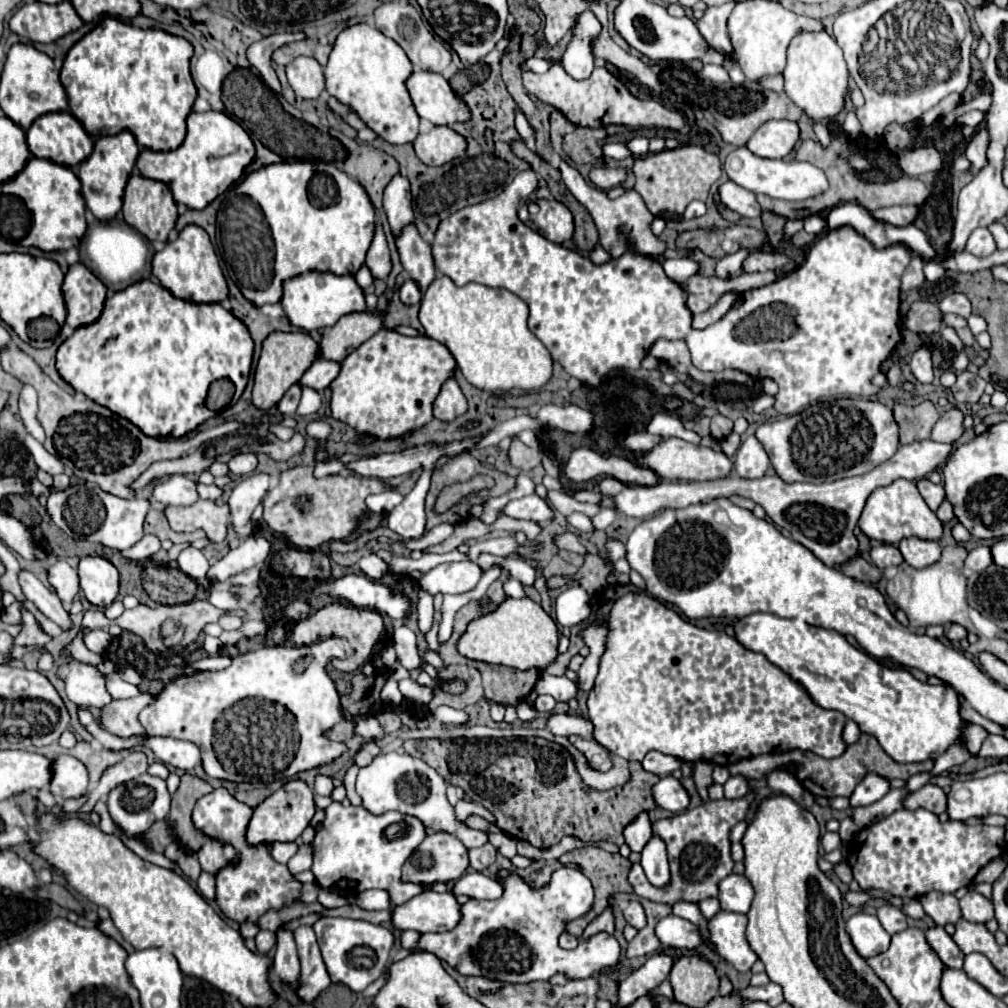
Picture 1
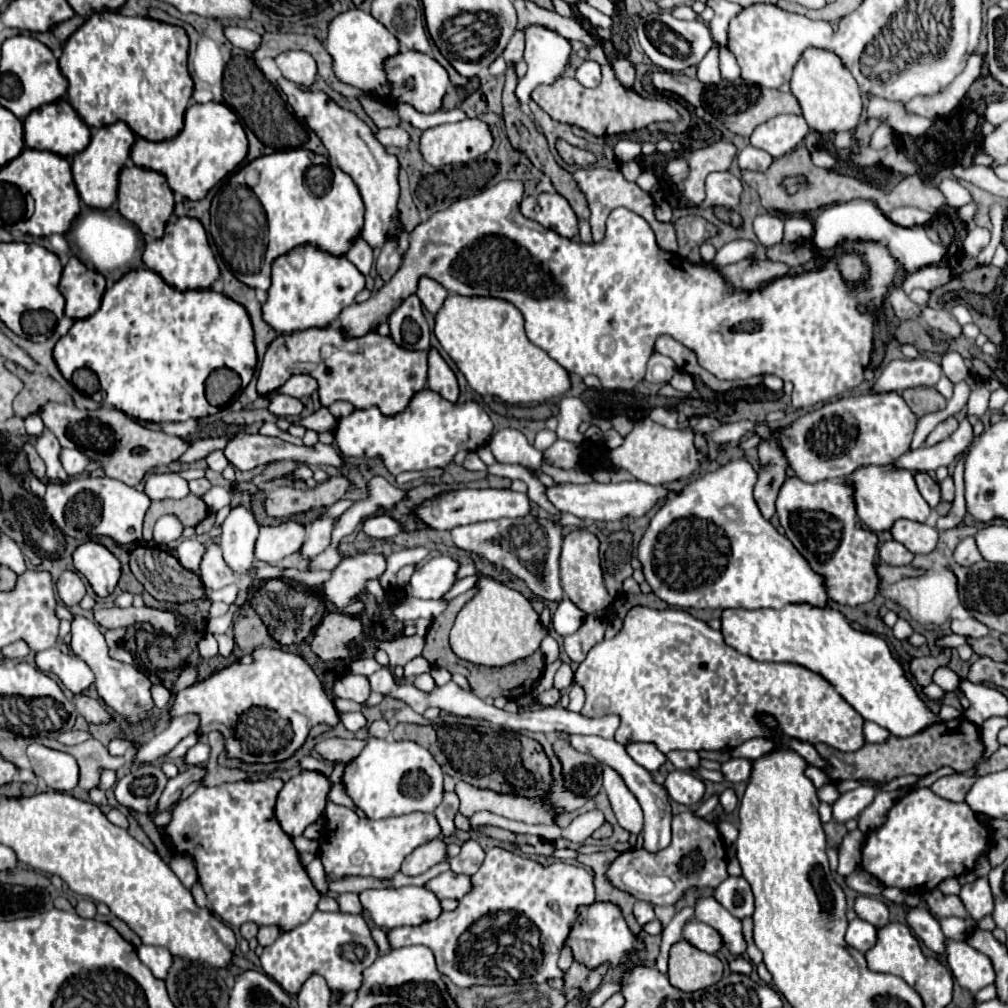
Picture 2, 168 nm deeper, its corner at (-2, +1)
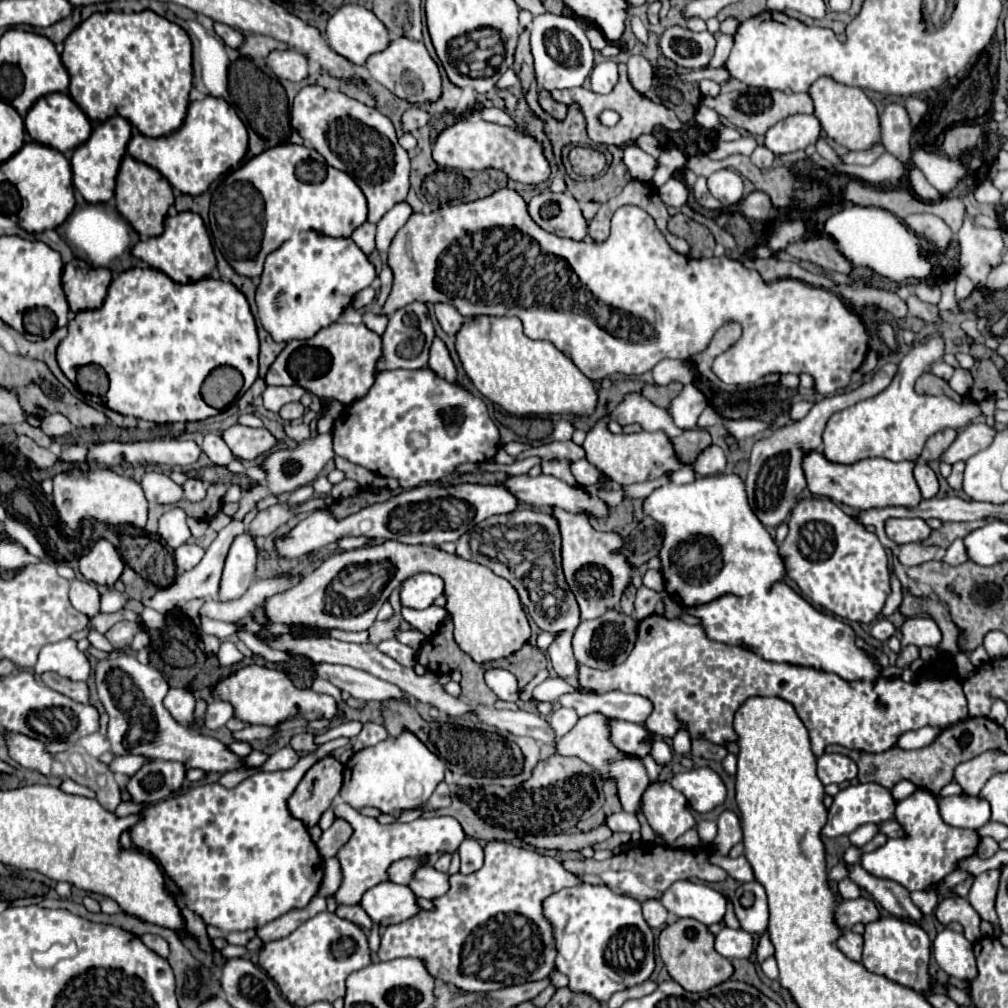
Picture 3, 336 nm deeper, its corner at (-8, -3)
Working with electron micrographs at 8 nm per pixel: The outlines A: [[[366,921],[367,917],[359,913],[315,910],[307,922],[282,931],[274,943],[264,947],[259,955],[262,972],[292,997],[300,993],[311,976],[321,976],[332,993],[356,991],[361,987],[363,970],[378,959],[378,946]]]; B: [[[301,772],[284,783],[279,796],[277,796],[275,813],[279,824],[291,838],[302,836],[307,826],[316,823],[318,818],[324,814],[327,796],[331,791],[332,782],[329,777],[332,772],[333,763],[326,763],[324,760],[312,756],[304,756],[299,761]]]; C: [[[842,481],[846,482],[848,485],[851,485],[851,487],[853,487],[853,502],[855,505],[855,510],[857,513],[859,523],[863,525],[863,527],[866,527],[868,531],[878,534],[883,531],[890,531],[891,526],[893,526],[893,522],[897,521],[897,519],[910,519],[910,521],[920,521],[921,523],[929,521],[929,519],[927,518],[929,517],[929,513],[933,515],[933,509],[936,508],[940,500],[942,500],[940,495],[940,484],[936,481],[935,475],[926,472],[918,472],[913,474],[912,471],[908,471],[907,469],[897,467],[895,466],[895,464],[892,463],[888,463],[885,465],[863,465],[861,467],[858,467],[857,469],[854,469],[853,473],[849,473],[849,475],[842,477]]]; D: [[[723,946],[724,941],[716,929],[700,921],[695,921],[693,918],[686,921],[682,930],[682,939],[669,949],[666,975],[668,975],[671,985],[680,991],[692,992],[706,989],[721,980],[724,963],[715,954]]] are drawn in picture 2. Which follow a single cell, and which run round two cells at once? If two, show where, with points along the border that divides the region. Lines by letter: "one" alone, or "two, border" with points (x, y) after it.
A: one
B: two, border (301, 770), (316, 769), (328, 778)
C: two, border (914, 474), (913, 478), (918, 492), (932, 509)
D: two, border (682, 939), (688, 940), (700, 950), (714, 954)

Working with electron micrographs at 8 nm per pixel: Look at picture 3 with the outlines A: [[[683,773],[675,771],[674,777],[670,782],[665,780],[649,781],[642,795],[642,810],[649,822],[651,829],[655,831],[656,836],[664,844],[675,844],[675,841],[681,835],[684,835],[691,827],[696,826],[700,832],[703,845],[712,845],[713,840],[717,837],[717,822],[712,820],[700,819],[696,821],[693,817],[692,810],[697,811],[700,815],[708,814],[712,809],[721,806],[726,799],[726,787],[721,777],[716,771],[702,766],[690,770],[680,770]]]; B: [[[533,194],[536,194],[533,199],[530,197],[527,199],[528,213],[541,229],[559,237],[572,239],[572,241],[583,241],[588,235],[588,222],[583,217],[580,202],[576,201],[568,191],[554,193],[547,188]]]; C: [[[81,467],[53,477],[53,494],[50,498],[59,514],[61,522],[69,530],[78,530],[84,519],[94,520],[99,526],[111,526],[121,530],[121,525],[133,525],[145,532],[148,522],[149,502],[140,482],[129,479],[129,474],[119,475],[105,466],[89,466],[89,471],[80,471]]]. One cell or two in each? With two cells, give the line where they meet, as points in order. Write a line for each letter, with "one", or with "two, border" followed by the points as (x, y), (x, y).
A: two, border (670, 782), (684, 796), (687, 804), (692, 809)
B: one
C: one

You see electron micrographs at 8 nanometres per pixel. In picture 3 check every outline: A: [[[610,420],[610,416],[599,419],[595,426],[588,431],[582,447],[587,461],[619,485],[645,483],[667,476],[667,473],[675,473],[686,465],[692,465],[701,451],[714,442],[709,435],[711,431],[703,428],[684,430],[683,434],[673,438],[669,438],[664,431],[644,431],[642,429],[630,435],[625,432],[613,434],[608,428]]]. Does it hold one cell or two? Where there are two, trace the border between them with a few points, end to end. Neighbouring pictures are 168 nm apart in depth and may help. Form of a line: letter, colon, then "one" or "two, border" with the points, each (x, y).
A: two, border (671, 438), (670, 441), (675, 454), (686, 464)

